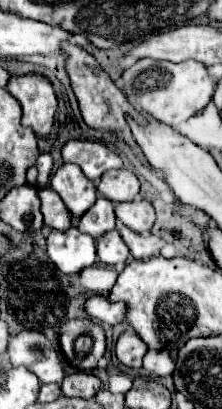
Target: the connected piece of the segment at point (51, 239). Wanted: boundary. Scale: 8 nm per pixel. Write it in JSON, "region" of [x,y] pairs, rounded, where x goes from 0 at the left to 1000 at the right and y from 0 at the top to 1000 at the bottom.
{"region":[[[342,555],[216,575],[216,628],[297,672],[342,672],[432,643],[432,589]]]}

